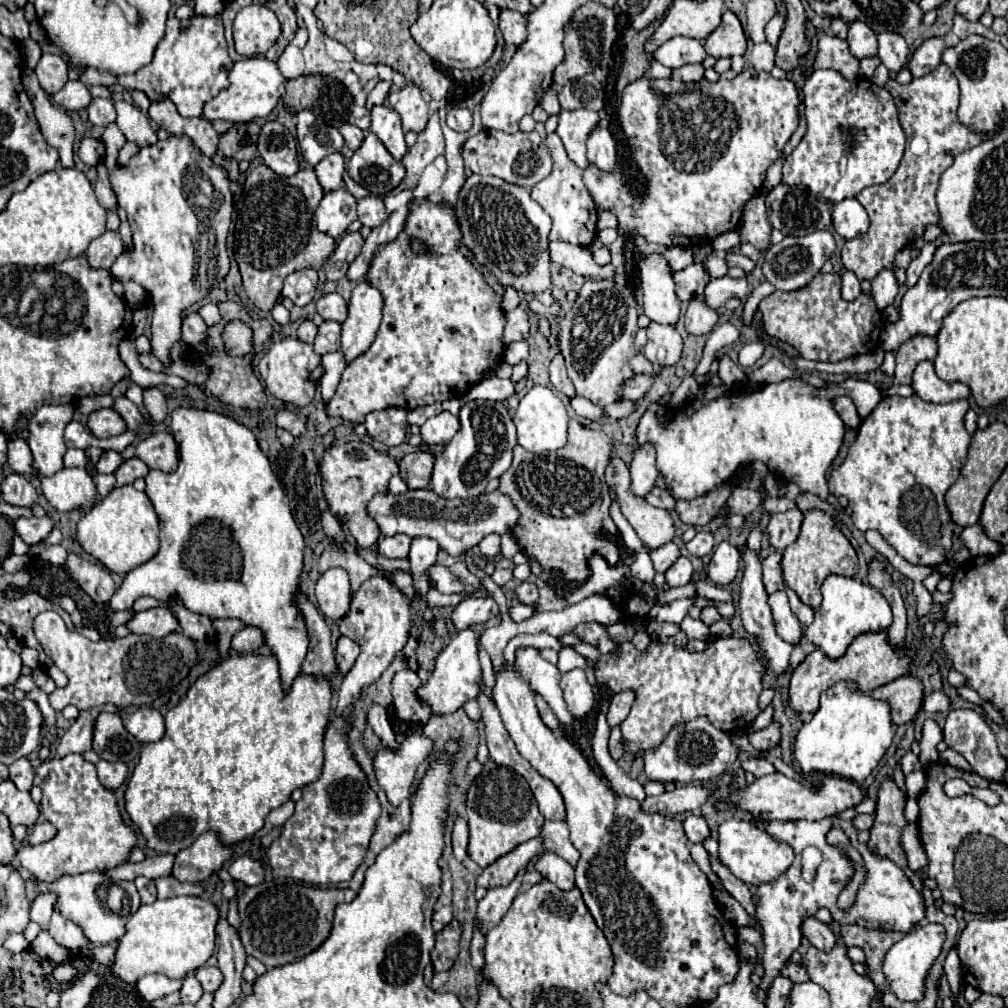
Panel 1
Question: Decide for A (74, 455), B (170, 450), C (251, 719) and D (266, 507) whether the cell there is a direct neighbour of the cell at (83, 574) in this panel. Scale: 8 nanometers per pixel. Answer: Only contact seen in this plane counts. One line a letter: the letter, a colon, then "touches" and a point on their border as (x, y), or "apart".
A: apart
B: apart
C: apart
D: touches (111, 595)

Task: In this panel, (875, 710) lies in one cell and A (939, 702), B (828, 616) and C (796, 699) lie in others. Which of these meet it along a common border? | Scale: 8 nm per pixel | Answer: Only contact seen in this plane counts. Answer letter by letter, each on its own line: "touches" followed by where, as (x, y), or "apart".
A: apart
B: apart
C: touches (836, 684)

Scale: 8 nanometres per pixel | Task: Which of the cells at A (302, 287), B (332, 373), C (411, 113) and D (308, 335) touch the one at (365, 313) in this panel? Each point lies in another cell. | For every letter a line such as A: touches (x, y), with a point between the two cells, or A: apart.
A: apart
B: touches (344, 355)
C: apart
D: apart

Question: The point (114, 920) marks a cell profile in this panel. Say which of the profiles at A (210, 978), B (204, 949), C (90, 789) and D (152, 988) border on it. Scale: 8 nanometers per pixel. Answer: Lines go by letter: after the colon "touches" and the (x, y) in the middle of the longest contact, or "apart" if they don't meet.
A: apart
B: touches (126, 922)
C: touches (58, 876)
D: apart

